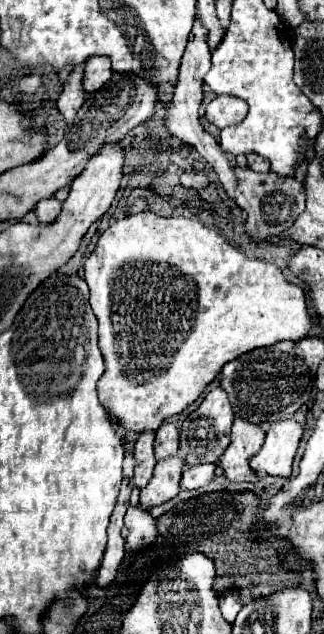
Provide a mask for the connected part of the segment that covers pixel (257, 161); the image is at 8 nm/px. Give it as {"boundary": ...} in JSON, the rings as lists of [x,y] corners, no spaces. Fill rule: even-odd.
{"boundary":[[[253,153],[253,155],[247,155],[247,165],[249,165],[249,169],[253,169],[253,171],[269,171],[269,161],[265,159],[265,157],[261,157],[261,155],[257,155],[257,153]]]}

